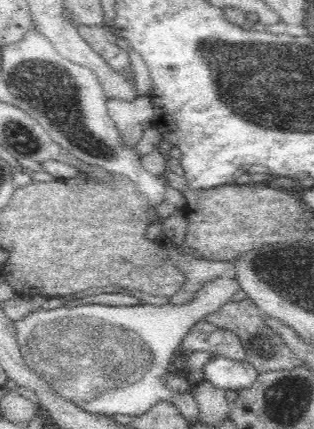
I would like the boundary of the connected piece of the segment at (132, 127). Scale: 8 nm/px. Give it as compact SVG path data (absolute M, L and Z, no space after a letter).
M138 96L136 100L108 98L106 106L110 118L116 122L128 146L136 146L142 140L144 130L152 128L154 108L150 96Z

